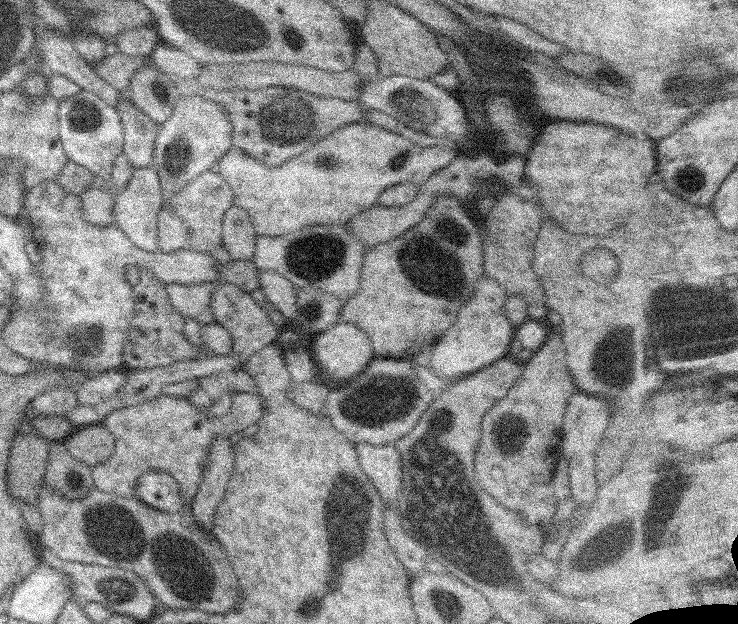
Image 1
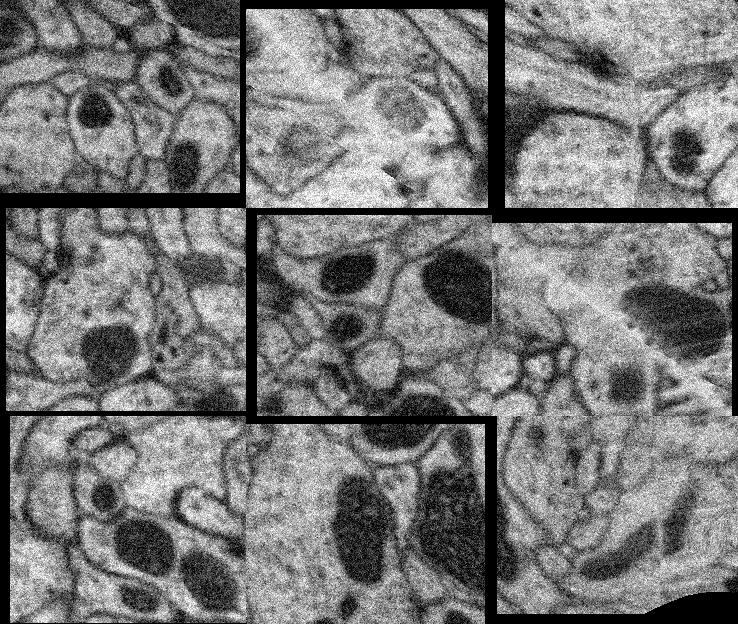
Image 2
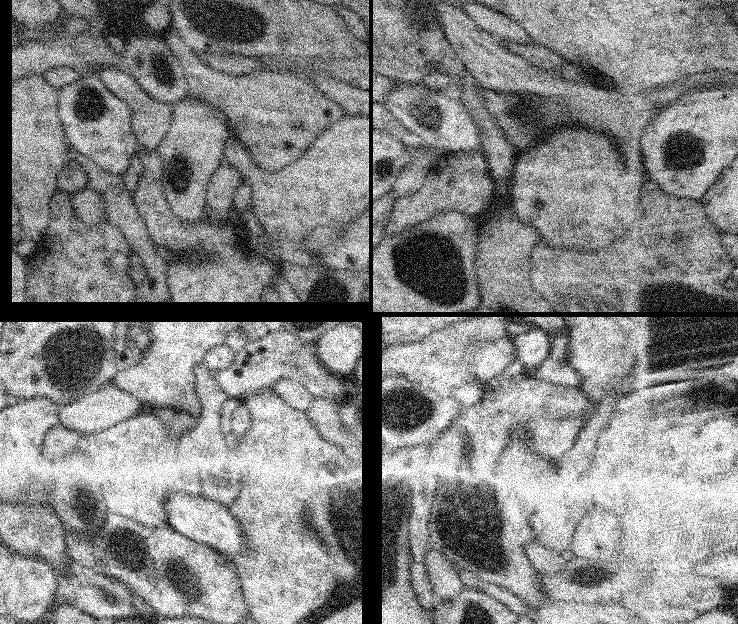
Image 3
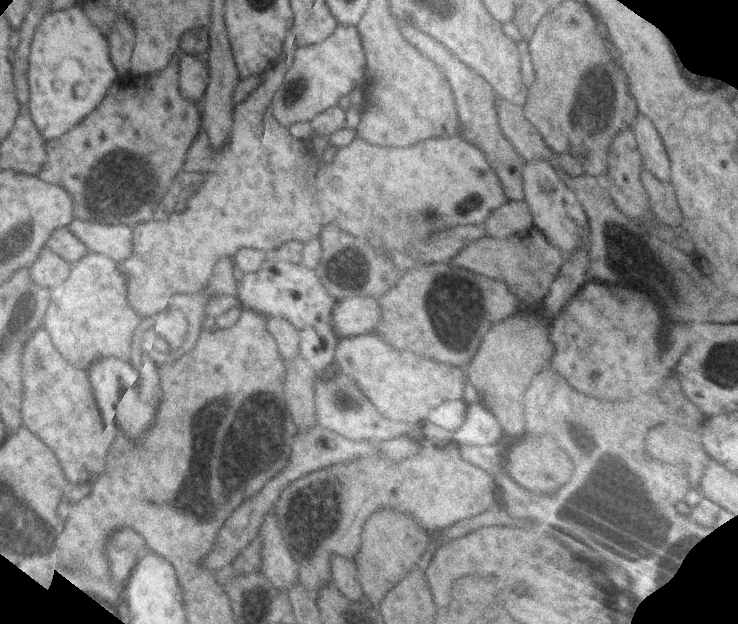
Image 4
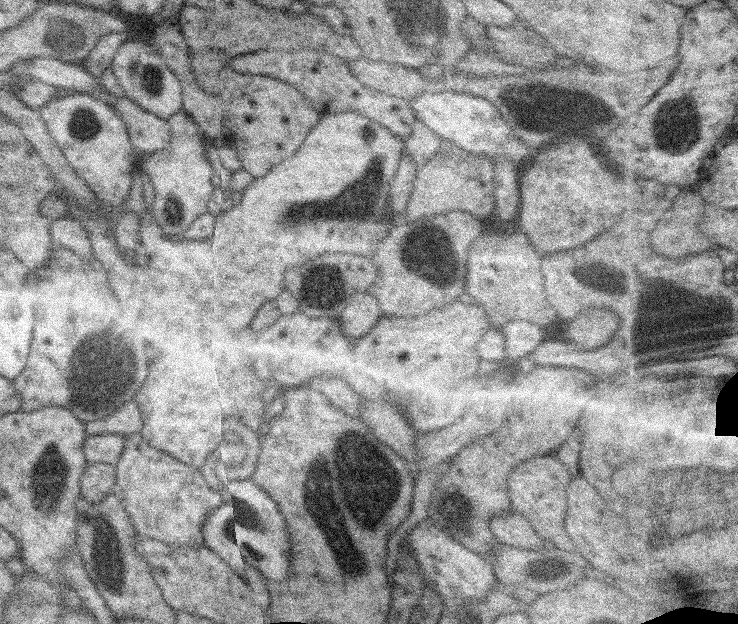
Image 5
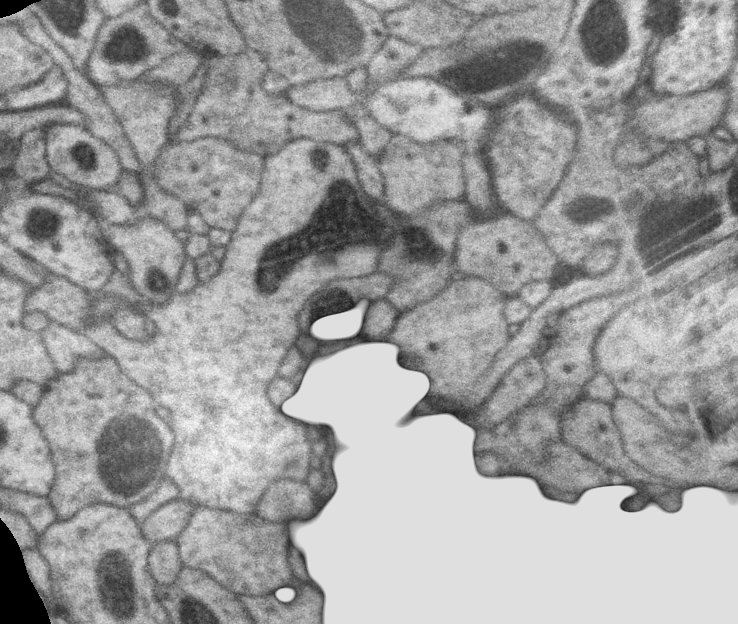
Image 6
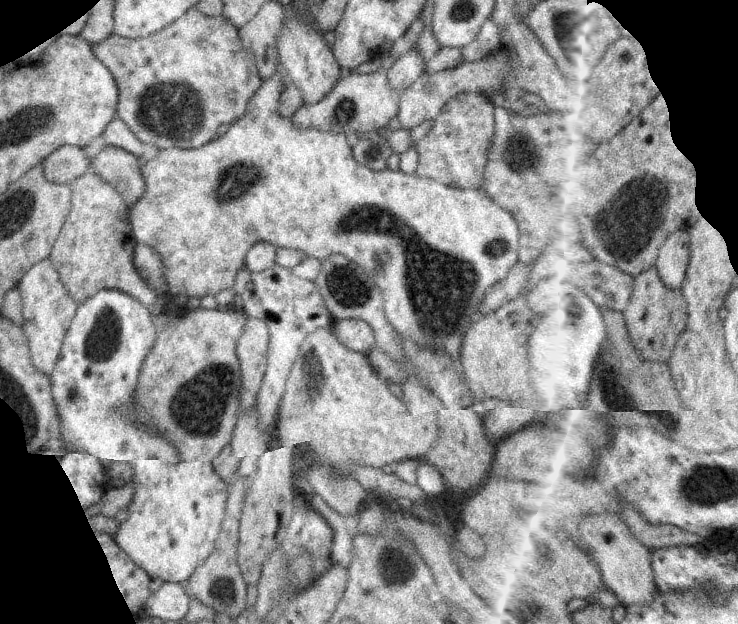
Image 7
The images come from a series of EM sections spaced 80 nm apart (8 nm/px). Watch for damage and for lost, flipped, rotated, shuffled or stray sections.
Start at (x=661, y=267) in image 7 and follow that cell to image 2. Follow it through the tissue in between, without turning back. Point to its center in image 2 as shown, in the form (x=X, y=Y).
(x=480, y=21)

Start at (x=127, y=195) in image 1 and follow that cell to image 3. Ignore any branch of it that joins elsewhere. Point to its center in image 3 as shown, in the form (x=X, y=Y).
(x=225, y=279)

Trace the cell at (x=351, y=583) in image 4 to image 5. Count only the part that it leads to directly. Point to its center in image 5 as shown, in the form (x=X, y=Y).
(x=513, y=531)

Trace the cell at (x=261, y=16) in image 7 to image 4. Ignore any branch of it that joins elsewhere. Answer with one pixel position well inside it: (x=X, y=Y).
(x=193, y=77)

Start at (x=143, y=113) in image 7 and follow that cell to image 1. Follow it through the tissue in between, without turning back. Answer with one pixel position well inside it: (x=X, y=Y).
(x=90, y=305)

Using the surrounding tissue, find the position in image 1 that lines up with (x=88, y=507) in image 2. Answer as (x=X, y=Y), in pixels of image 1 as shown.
(x=61, y=496)

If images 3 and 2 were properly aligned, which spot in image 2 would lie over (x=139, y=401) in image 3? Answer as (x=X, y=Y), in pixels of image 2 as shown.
(x=178, y=398)

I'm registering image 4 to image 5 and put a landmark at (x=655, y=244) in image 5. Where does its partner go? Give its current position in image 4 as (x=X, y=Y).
(x=641, y=438)

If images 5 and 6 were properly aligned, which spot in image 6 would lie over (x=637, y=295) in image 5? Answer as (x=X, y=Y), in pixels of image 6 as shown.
(x=627, y=211)

